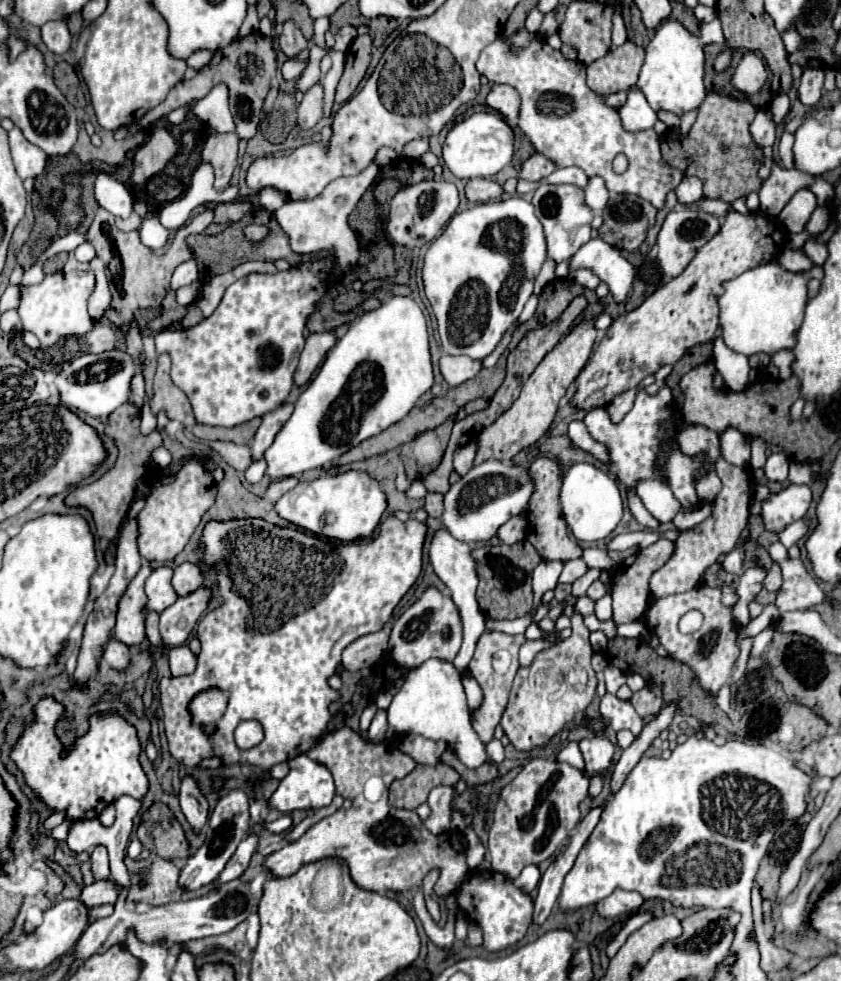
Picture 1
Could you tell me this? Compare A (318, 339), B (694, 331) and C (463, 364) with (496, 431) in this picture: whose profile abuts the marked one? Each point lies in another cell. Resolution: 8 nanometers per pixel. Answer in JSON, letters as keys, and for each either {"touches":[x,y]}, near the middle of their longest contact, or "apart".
{"A":"apart","B":{"touches":[578,374]},"C":"apart"}

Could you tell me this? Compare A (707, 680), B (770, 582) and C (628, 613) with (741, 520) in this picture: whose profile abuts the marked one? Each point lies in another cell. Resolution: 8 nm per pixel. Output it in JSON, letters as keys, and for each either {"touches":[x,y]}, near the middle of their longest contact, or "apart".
{"A":{"touches":[675,593]},"B":"apart","C":{"touches":[657,569]}}

